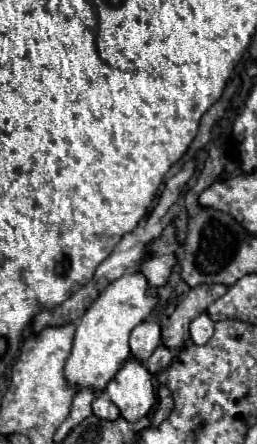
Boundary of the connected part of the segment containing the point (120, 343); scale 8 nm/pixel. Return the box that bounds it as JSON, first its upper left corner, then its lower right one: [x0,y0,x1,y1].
[64,270,160,390]

